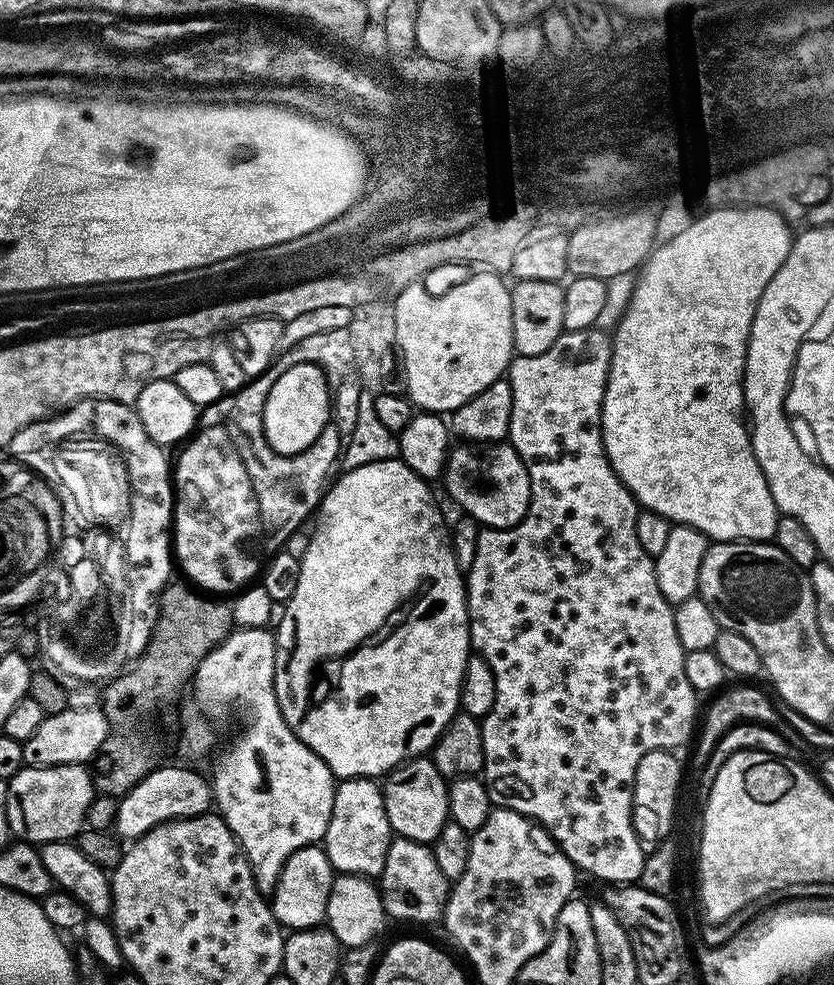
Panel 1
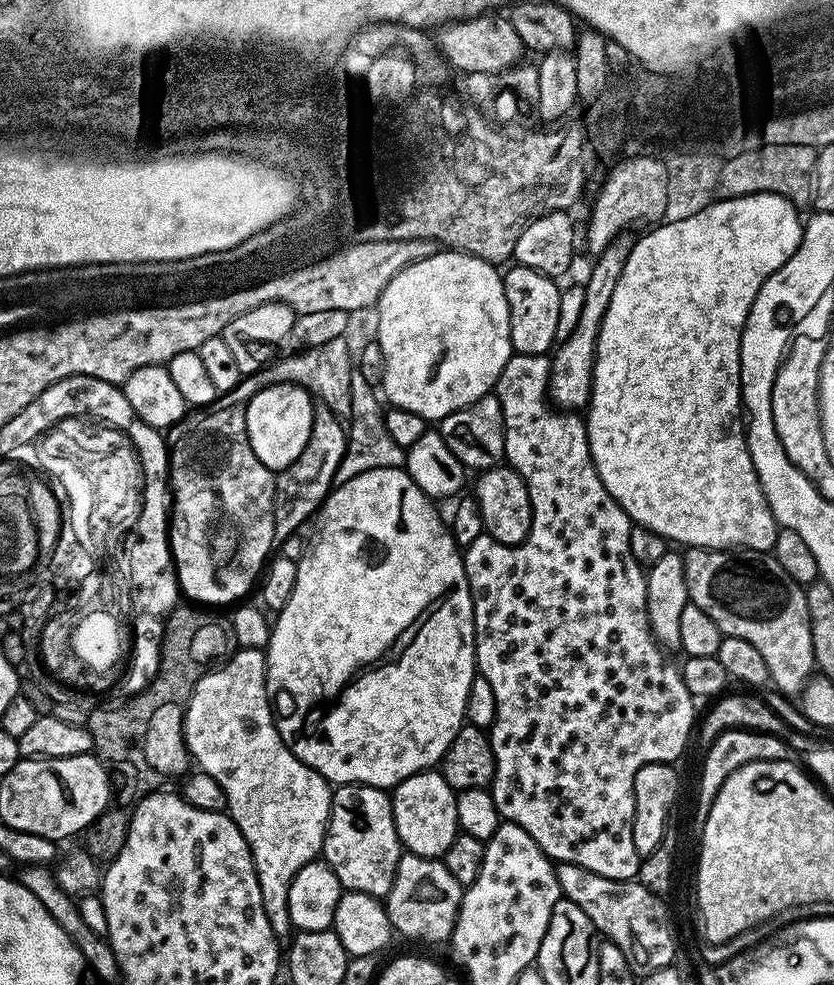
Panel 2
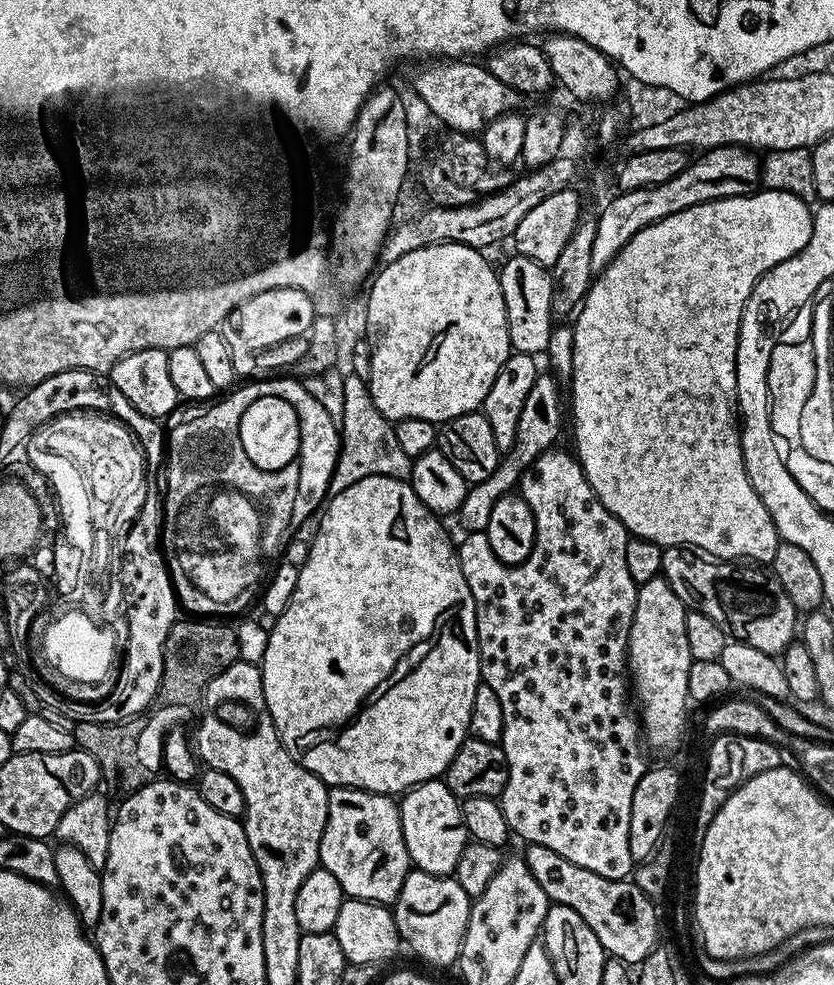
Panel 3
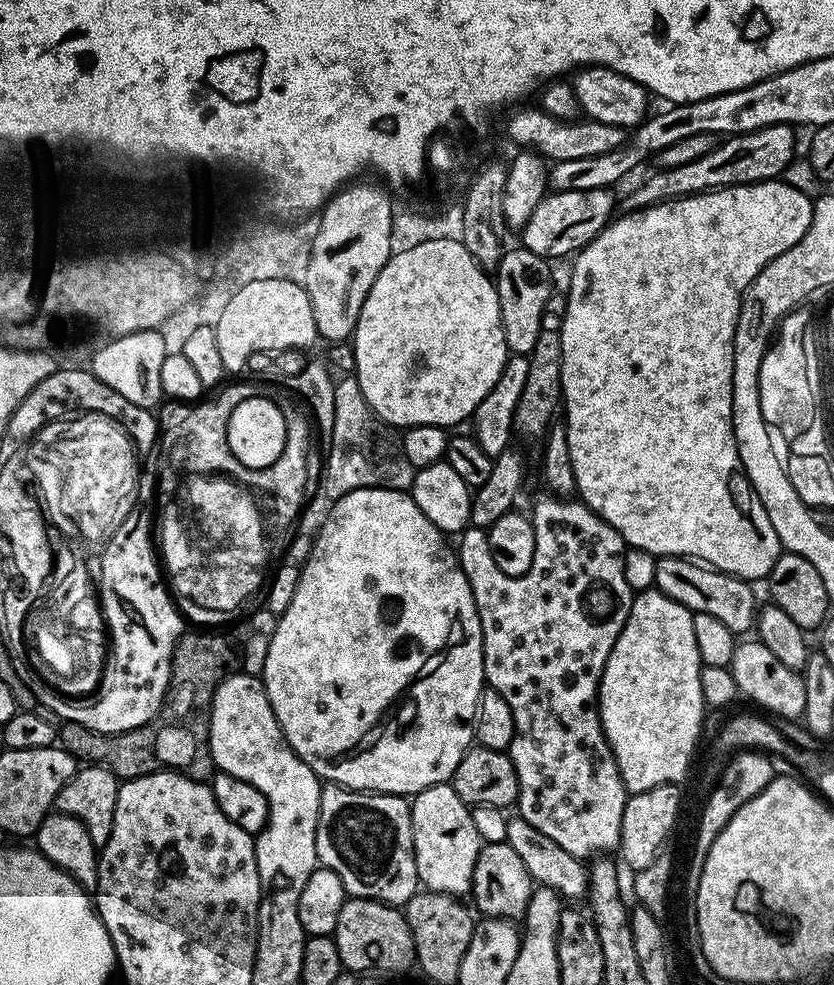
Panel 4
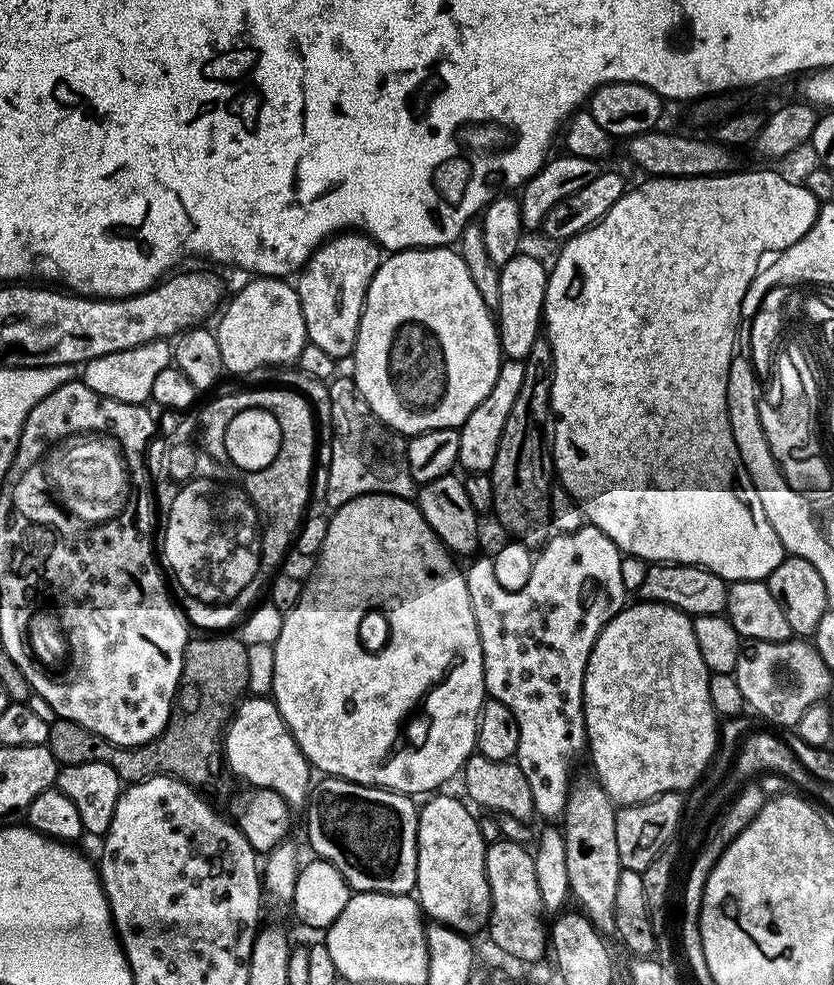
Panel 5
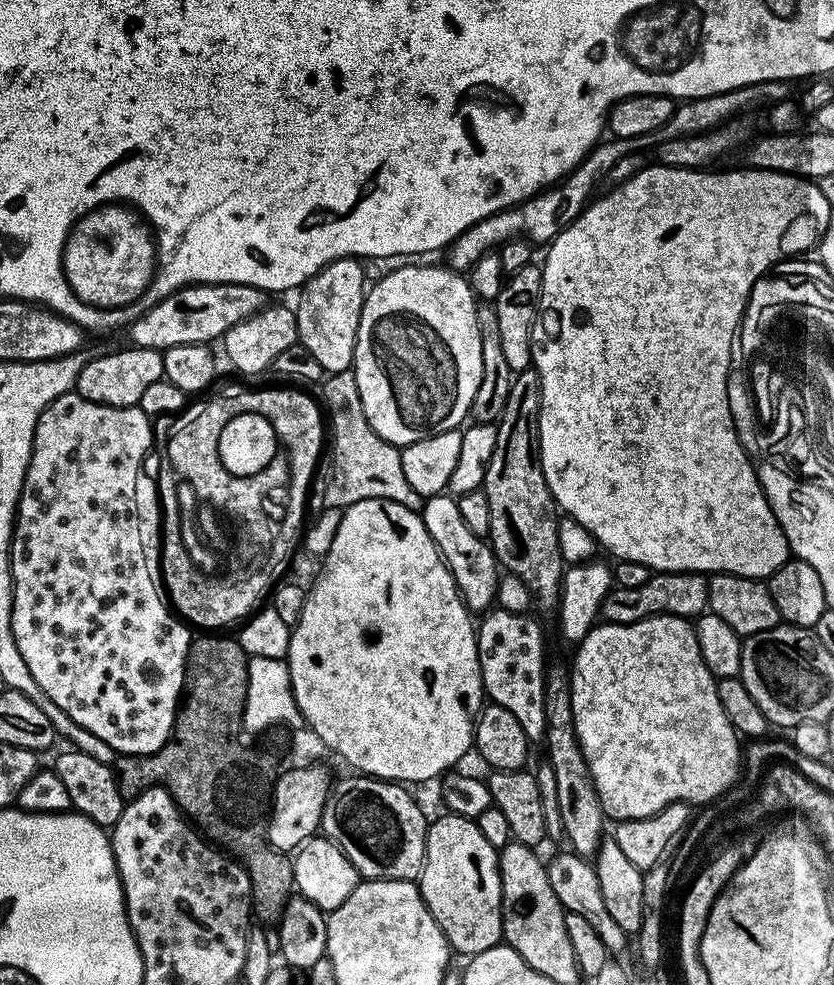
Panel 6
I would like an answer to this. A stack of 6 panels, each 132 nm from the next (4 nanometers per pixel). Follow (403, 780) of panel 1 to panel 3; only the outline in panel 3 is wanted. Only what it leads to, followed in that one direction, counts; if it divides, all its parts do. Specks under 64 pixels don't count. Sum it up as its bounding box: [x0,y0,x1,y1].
[398,778,470,876]

